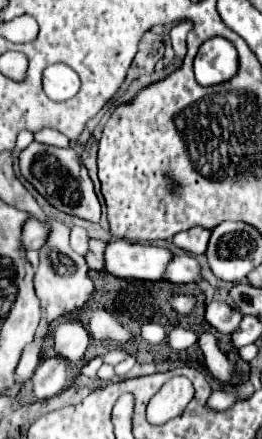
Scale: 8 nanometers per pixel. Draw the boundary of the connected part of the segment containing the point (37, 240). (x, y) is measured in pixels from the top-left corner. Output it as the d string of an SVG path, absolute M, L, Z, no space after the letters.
M33 219L25 221L23 223L23 229L21 229L21 239L19 239L21 241L21 247L25 251L39 249L45 243L45 233L49 233L49 231L39 221L33 221Z

